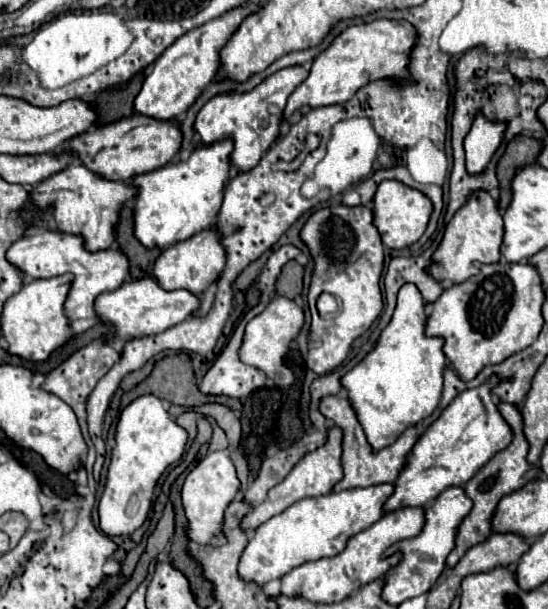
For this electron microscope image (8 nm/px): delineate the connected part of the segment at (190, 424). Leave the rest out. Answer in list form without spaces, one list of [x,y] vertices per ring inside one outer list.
[[[193,411],[181,413],[175,421],[189,433],[189,441],[193,441],[195,435],[197,435],[197,425],[195,425],[195,423],[197,423],[197,413],[193,413]]]

